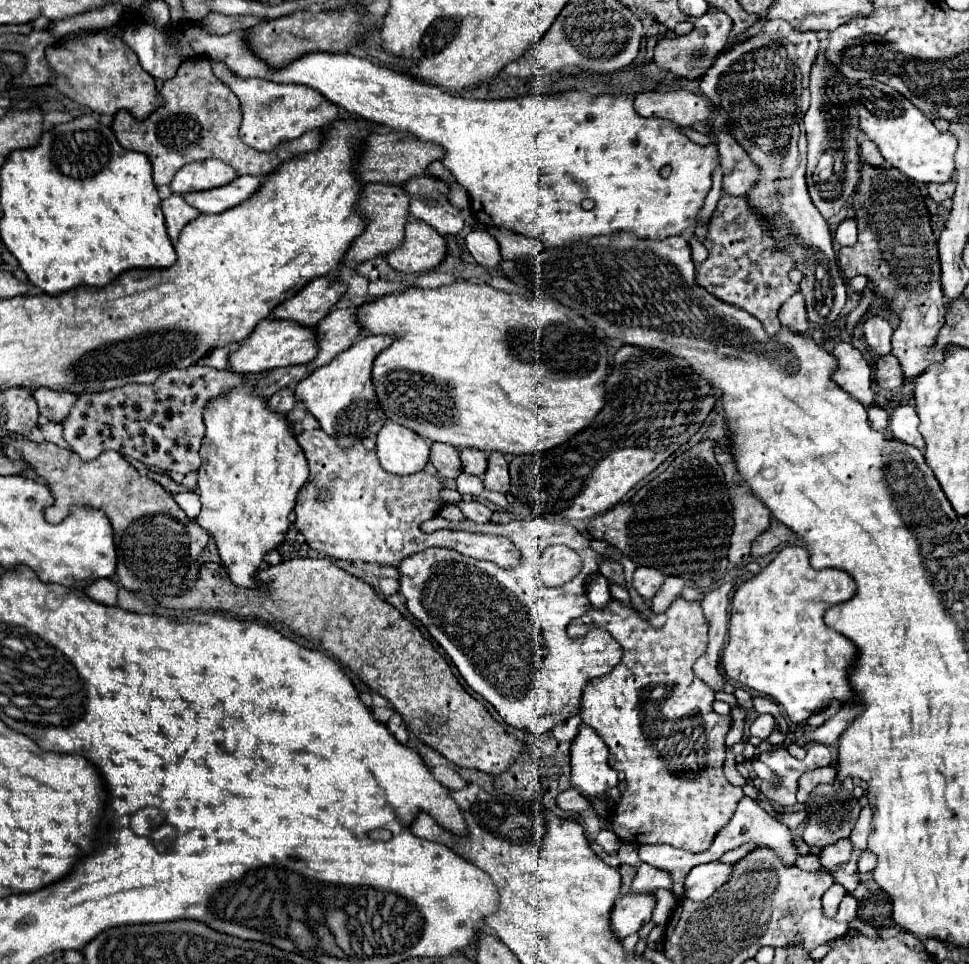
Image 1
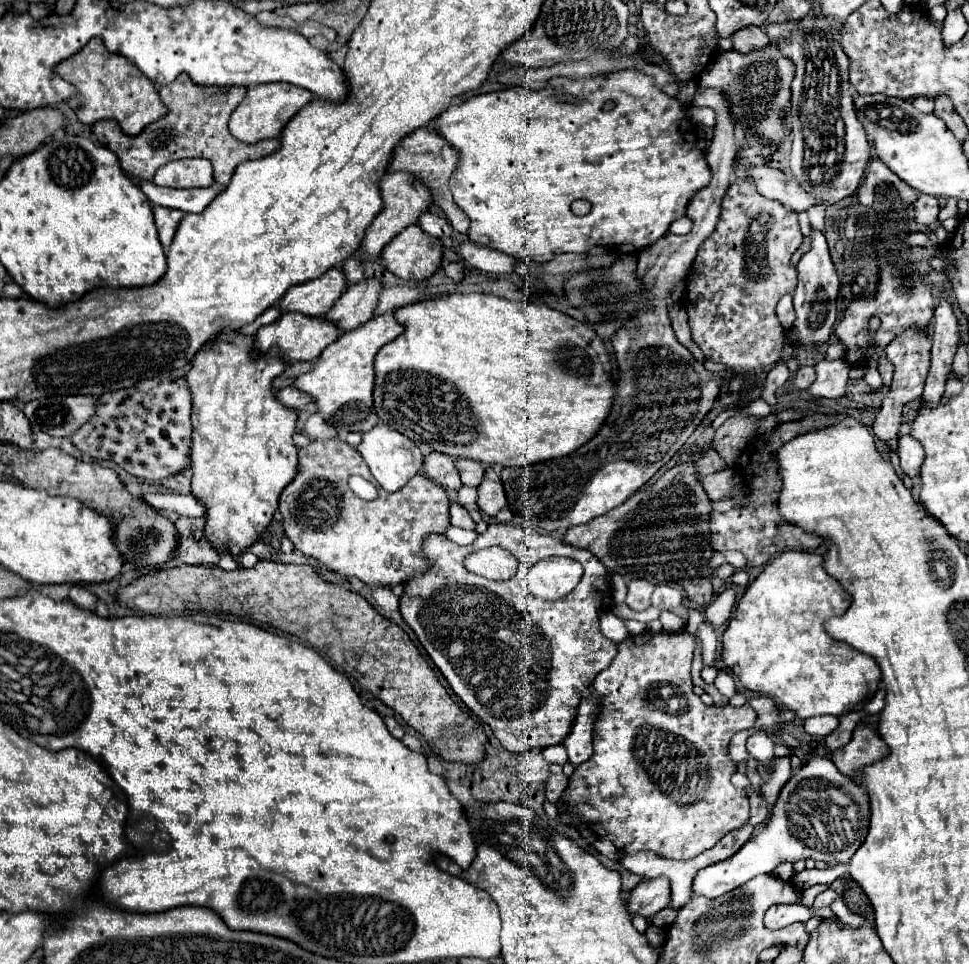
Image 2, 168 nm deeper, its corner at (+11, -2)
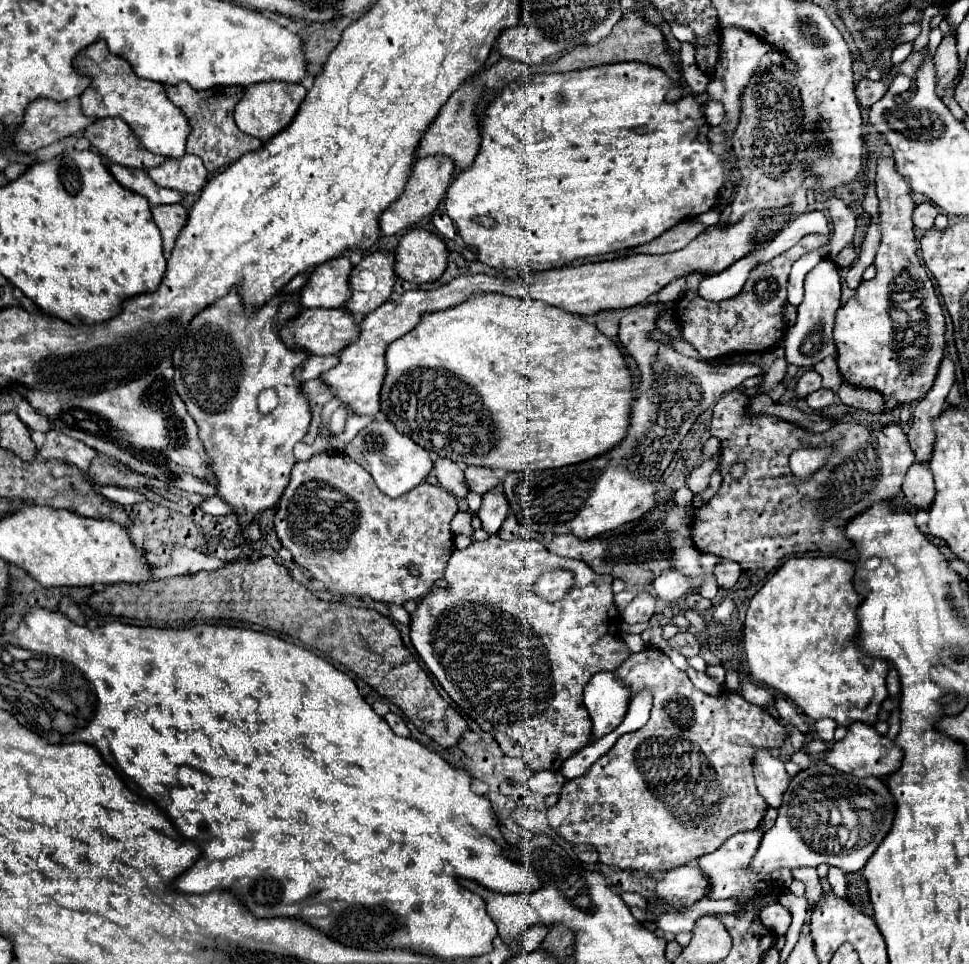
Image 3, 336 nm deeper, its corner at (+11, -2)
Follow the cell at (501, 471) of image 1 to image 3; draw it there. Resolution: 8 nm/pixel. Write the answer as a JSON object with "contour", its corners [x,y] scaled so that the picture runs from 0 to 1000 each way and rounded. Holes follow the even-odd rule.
{"contour":[[[511,506],[511,508],[505,508],[503,512],[498,512],[498,523],[496,523],[492,535],[496,537],[498,550],[503,554],[513,554],[519,539],[523,537],[523,531],[525,531],[525,521],[523,521],[521,512],[515,506]]]}

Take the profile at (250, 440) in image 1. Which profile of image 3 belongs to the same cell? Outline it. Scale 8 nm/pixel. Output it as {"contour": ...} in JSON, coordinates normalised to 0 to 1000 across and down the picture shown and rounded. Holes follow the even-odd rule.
{"contour":[[[240,299],[234,307],[226,309],[222,317],[232,317],[224,322],[209,322],[203,326],[189,349],[183,355],[179,367],[181,380],[181,405],[193,421],[193,427],[201,436],[205,444],[205,456],[216,473],[216,490],[220,490],[224,498],[224,515],[232,519],[247,537],[247,546],[257,546],[265,533],[276,527],[282,527],[292,508],[298,502],[300,485],[304,483],[302,463],[317,450],[321,438],[321,421],[311,413],[307,400],[309,396],[302,394],[302,384],[309,380],[319,365],[315,363],[298,363],[290,351],[290,338],[309,324],[307,307],[282,307],[273,317],[267,322],[253,322]],[[273,402],[284,402],[288,411],[288,421],[276,429],[269,429],[265,423],[265,411]]]}

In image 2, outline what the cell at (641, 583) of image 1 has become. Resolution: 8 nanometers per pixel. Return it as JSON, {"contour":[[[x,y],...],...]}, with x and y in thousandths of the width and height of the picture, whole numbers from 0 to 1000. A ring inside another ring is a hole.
{"contour":[[[651,602],[649,614],[647,614],[647,629],[651,633],[668,633],[672,629],[672,616],[676,612],[676,606],[668,602]]]}

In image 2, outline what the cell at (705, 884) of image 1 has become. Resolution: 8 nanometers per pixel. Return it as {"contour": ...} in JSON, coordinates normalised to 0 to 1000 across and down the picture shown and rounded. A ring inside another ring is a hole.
{"contour":[[[839,784],[835,786],[806,817],[804,828],[798,838],[798,846],[794,851],[794,857],[789,857],[779,869],[775,869],[761,886],[756,886],[752,892],[740,894],[736,898],[730,898],[721,902],[717,915],[715,915],[715,925],[721,929],[730,932],[740,932],[744,927],[750,927],[771,913],[779,911],[781,907],[796,907],[804,896],[808,894],[822,894],[822,892],[849,892],[856,898],[876,894],[889,873],[893,873],[893,865],[897,861],[897,824],[891,820],[884,811],[878,807],[870,805],[864,795],[856,786]]]}

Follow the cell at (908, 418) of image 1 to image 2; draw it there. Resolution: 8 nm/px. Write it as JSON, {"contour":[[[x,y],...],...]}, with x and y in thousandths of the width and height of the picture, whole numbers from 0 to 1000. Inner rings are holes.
{"contour":[[[930,452],[928,454],[928,475],[930,485],[938,496],[946,496],[950,490],[950,479],[955,477],[953,463],[942,452]]]}

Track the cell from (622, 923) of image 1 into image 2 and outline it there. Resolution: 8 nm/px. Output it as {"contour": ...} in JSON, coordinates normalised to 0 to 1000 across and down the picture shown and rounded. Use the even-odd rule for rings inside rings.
{"contour":[[[686,911],[676,913],[664,913],[649,929],[647,942],[651,950],[662,948],[664,952],[670,952],[690,940],[690,915]]]}

